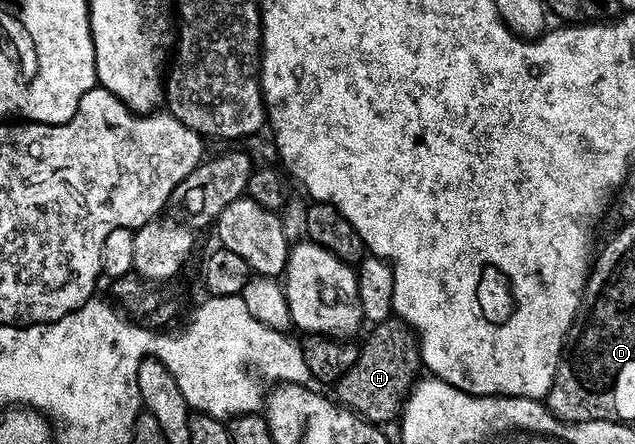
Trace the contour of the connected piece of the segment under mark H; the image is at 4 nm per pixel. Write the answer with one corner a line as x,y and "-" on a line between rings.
390,318
368,329
365,341
360,341
355,366
347,370
336,382
336,403
352,408
362,420
385,426
388,420
396,421
409,394
422,371
421,350
416,332
400,318

